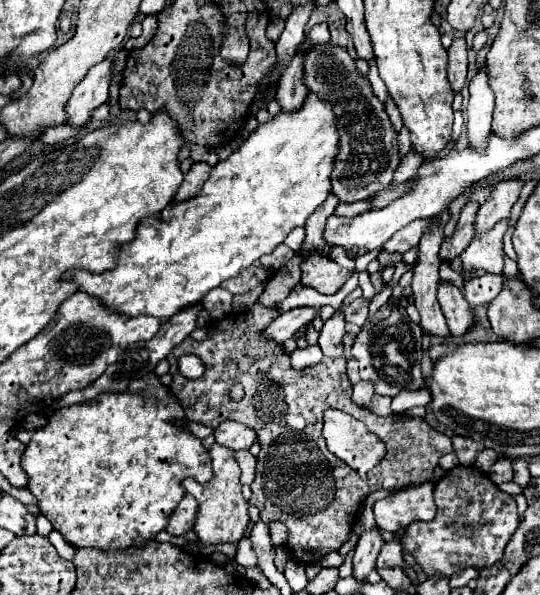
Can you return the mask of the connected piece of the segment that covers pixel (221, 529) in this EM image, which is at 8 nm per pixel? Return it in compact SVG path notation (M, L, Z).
M213 444L209 448L209 458L213 464L213 478L205 484L199 484L195 480L183 480L183 486L189 494L193 494L199 502L199 512L197 512L197 522L195 522L195 532L199 536L199 542L209 546L209 544L221 544L221 542L231 542L237 544L247 526L249 526L249 504L241 494L241 484L239 484L239 464L233 456L233 450Z

